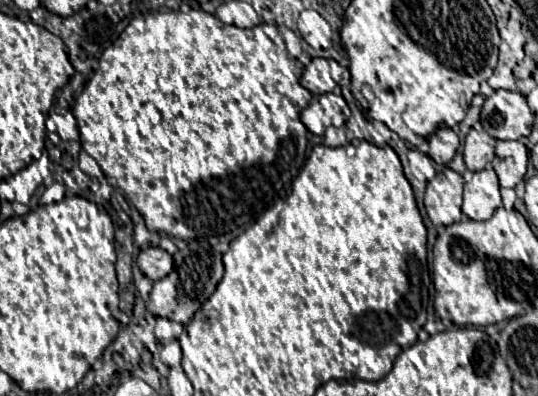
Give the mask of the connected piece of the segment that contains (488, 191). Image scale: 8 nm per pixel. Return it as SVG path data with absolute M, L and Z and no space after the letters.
M491 166L475 172L463 190L463 214L471 220L489 220L497 208L501 208L499 178Z

